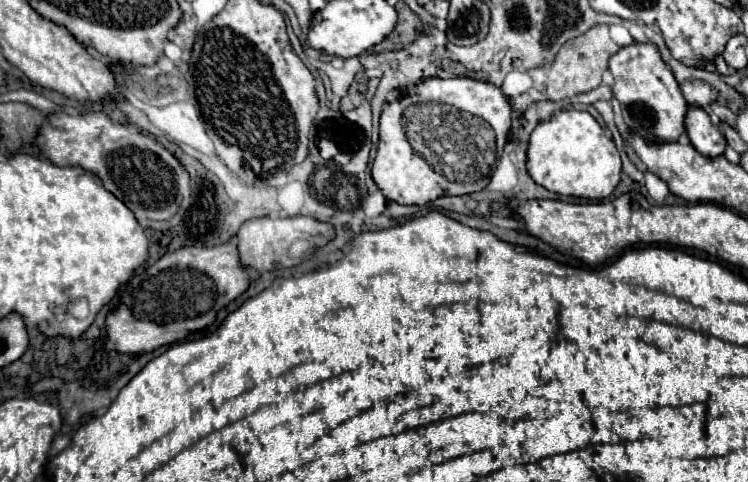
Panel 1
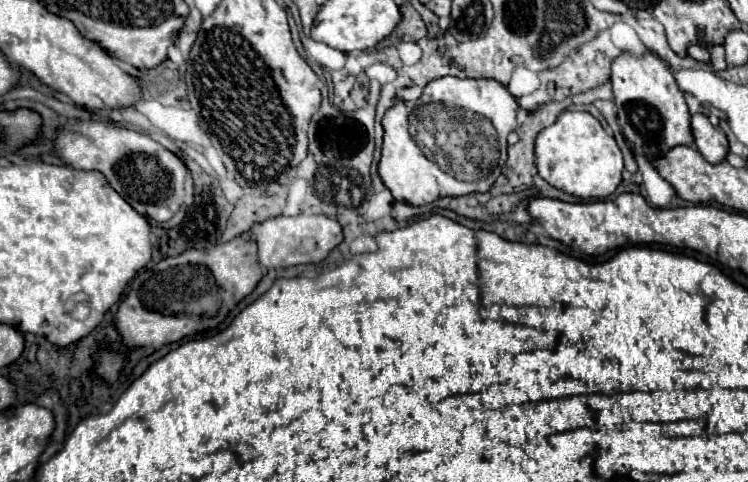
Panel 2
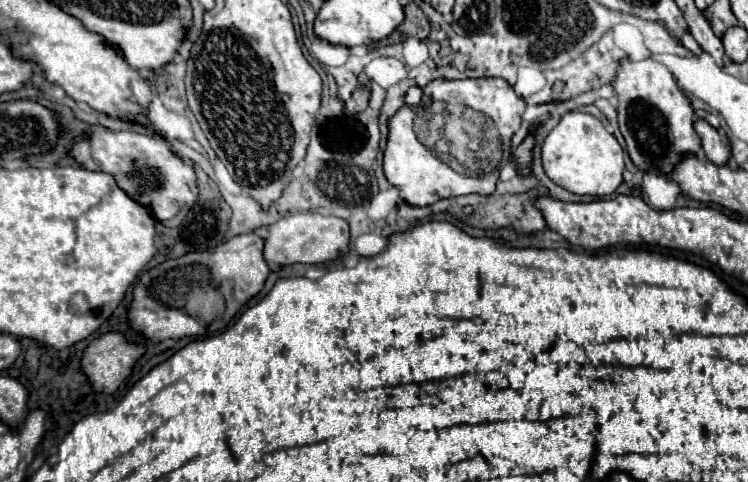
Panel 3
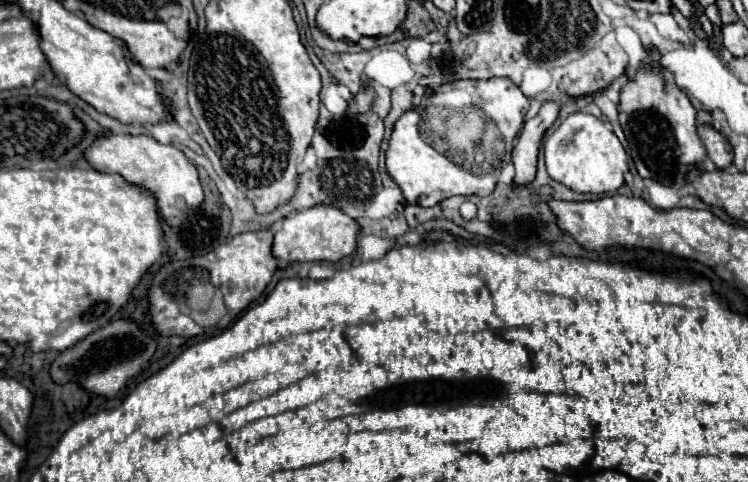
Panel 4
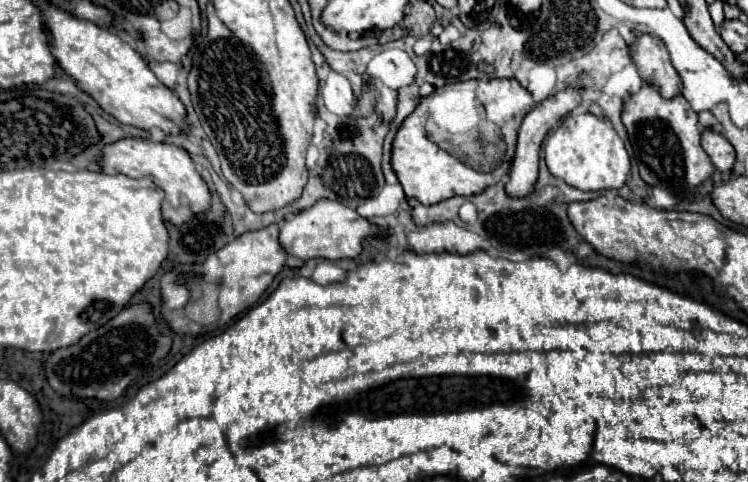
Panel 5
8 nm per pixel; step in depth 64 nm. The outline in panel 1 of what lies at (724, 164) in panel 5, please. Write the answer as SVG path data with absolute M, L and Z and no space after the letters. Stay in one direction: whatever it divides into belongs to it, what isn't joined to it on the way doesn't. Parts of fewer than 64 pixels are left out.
M688 108L686 114L686 134L692 140L692 146L702 156L722 156L726 150L726 138L700 108Z

